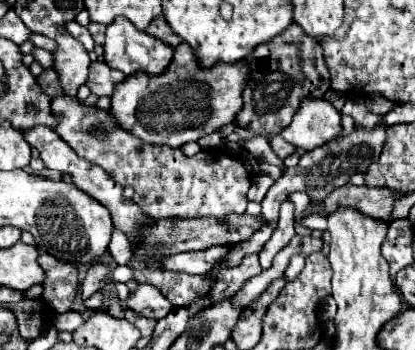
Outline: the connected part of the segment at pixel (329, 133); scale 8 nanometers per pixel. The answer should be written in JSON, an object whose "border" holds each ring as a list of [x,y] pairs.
{"border":[[[303,100],[299,112],[293,116],[293,122],[281,132],[281,136],[291,142],[297,148],[303,150],[313,150],[323,146],[325,142],[337,138],[341,134],[341,114],[335,110],[333,104],[327,100]]]}

